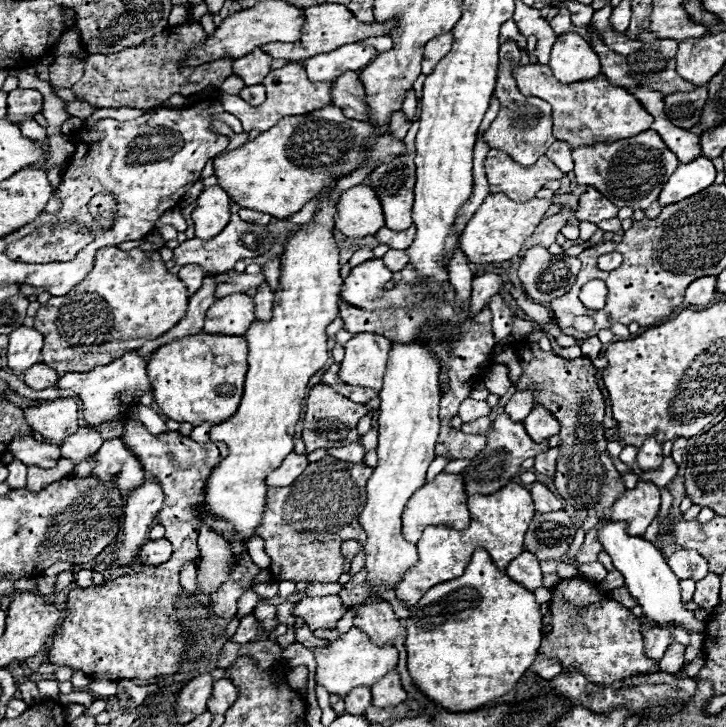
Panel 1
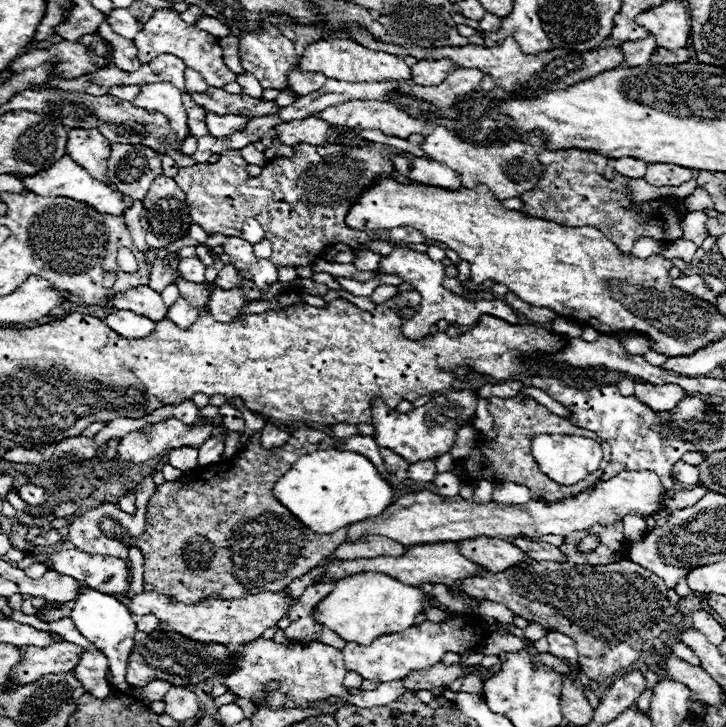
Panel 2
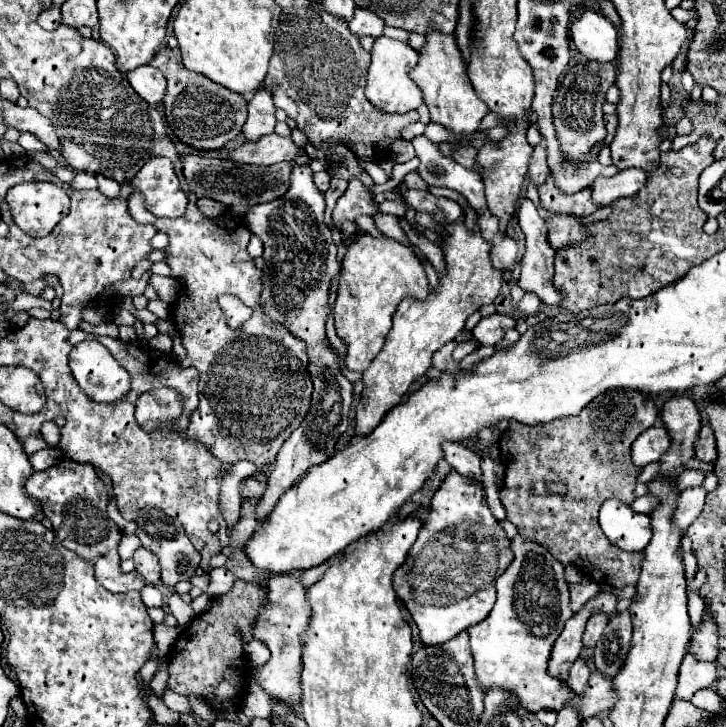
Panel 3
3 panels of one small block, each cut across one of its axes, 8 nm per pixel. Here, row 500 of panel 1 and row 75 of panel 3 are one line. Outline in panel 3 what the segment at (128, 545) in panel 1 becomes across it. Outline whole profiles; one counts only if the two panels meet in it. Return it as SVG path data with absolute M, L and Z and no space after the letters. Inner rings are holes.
M150 64L138 66L136 70L130 70L128 74L128 82L132 84L132 88L148 102L148 104L160 104L164 98L164 90L166 90L166 78L164 74L160 74L160 70L156 70Z

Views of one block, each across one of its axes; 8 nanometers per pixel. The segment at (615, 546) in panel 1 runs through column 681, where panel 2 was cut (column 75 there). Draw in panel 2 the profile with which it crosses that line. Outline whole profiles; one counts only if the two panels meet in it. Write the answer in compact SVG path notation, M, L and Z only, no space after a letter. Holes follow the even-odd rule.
M82 582L82 590L72 600L70 618L76 624L76 628L80 630L80 634L84 638L88 638L108 658L108 664L110 664L108 680L110 680L110 684L114 688L122 690L122 692L130 690L132 686L128 686L124 674L126 674L126 660L128 660L128 656L132 652L132 646L134 646L134 636L138 632L130 610L122 602L118 602L114 596L98 592L98 590L94 590L94 588L90 588L88 584Z

